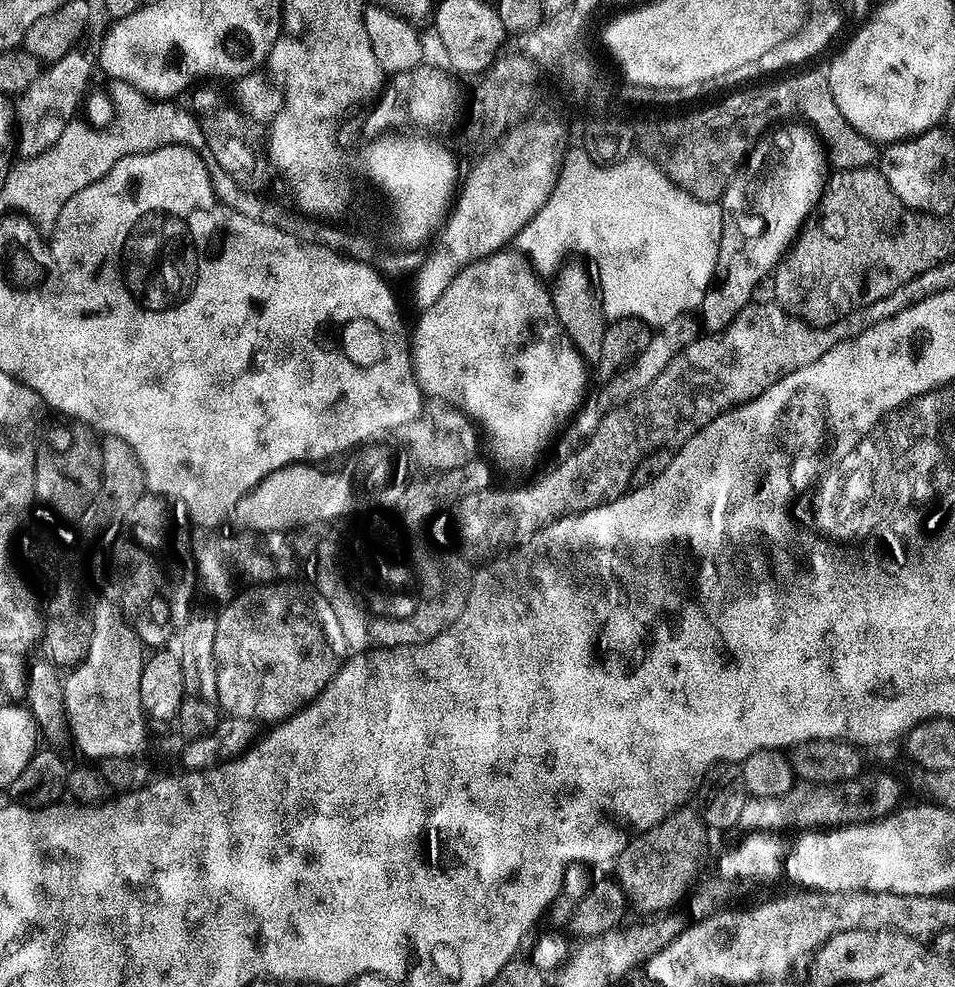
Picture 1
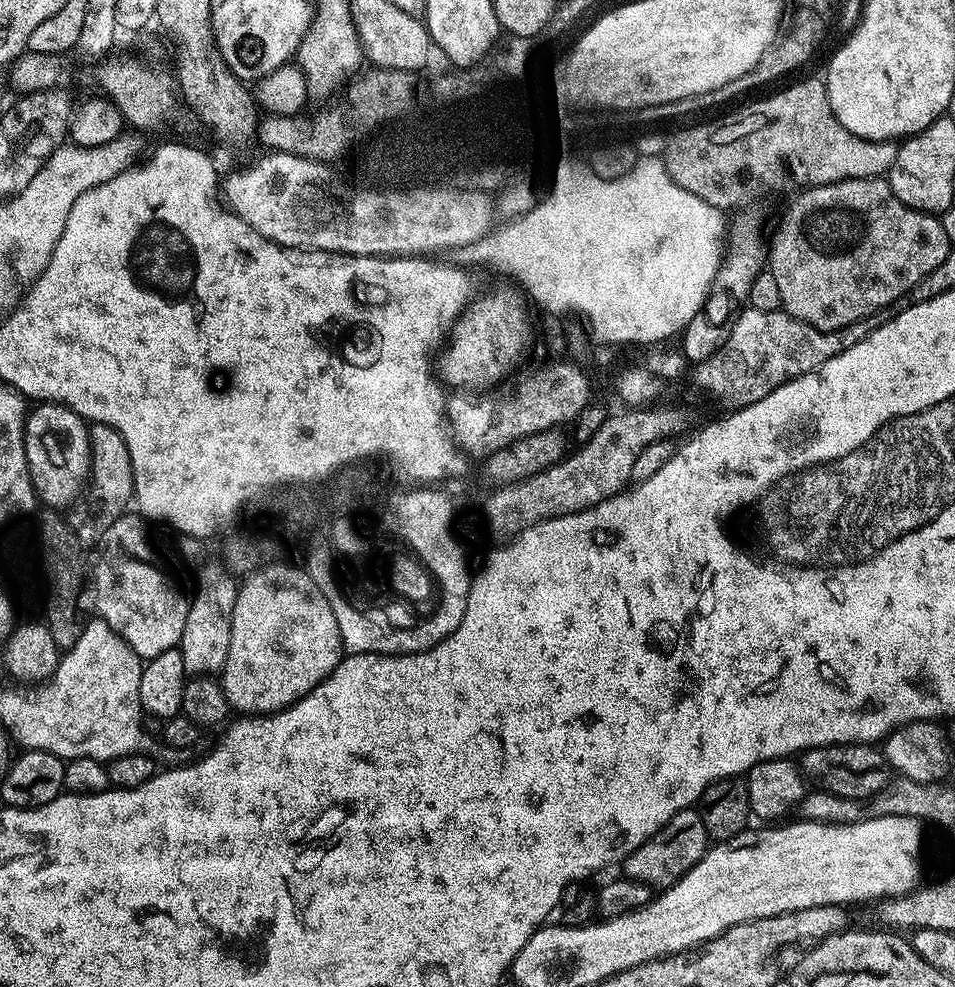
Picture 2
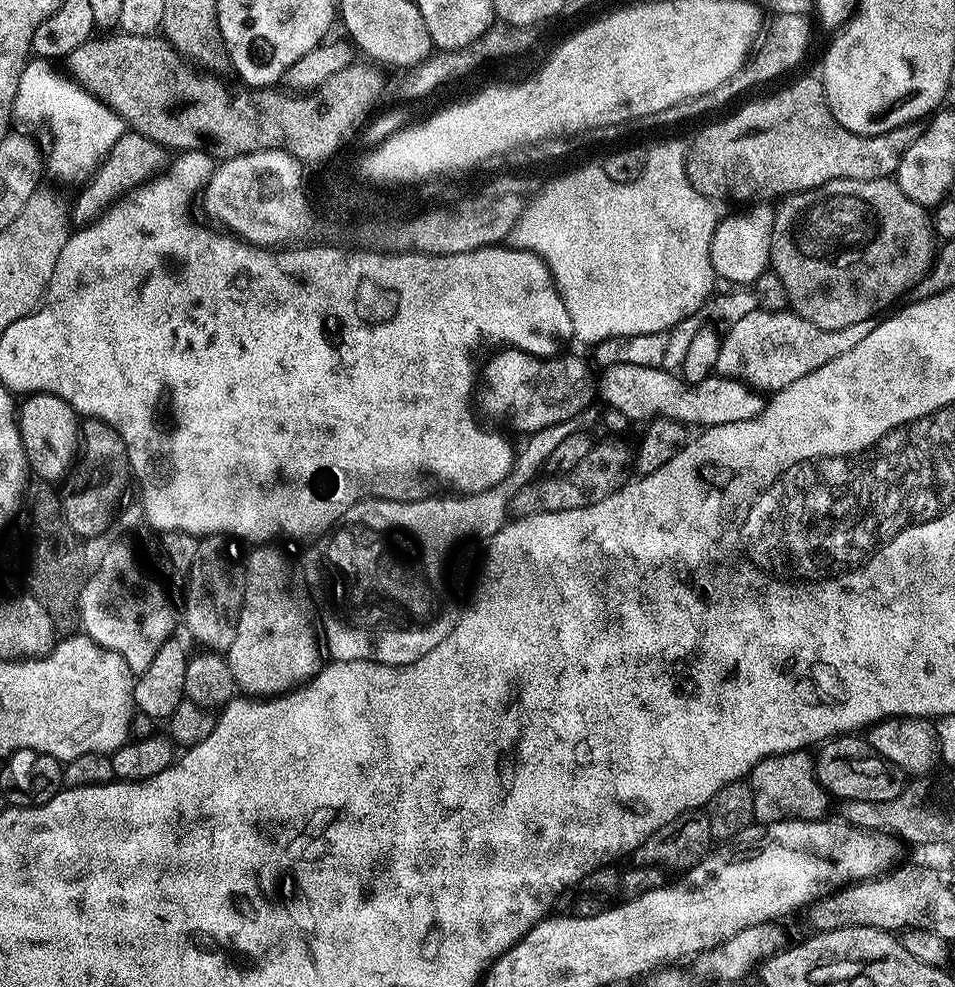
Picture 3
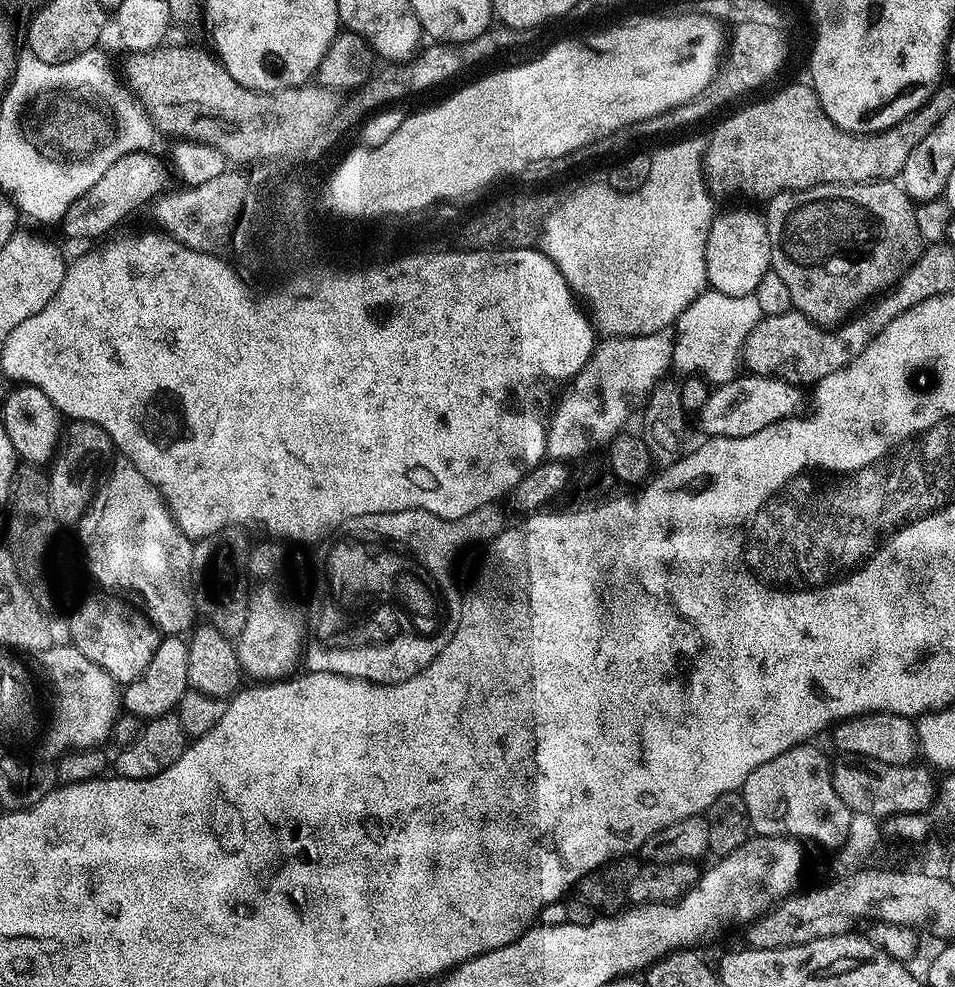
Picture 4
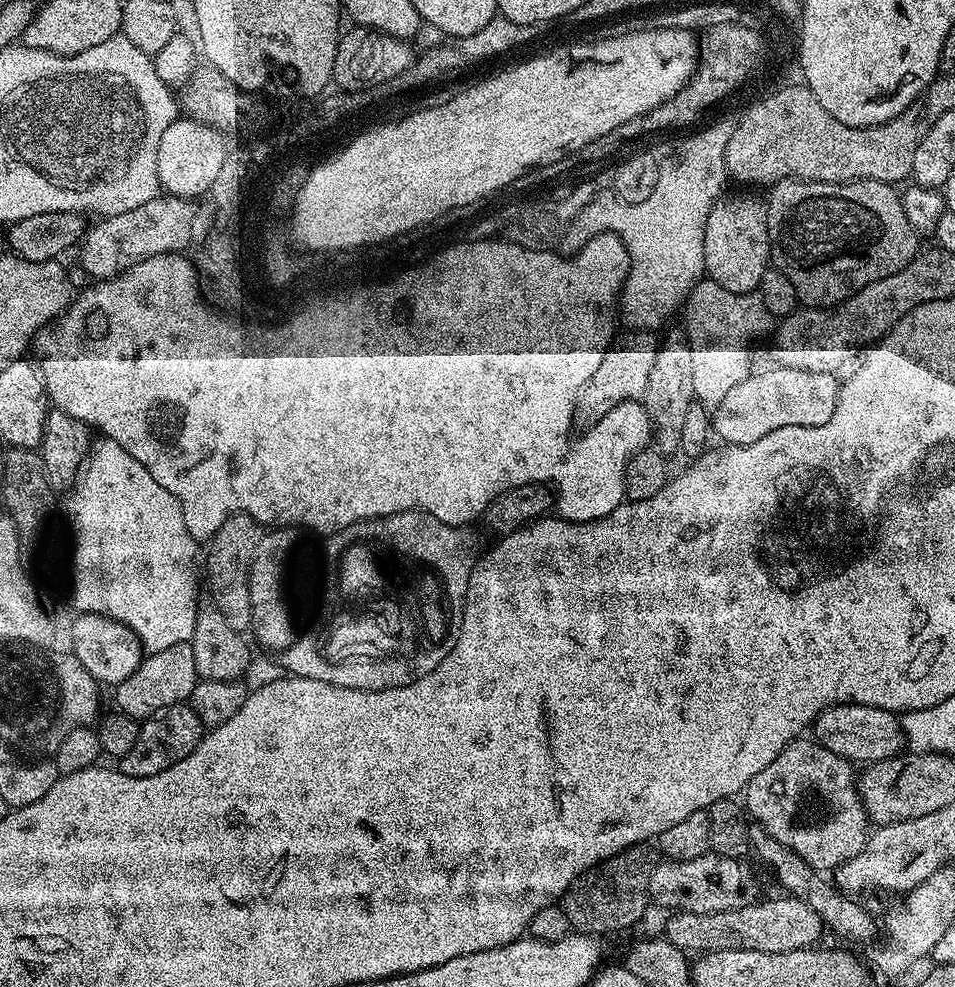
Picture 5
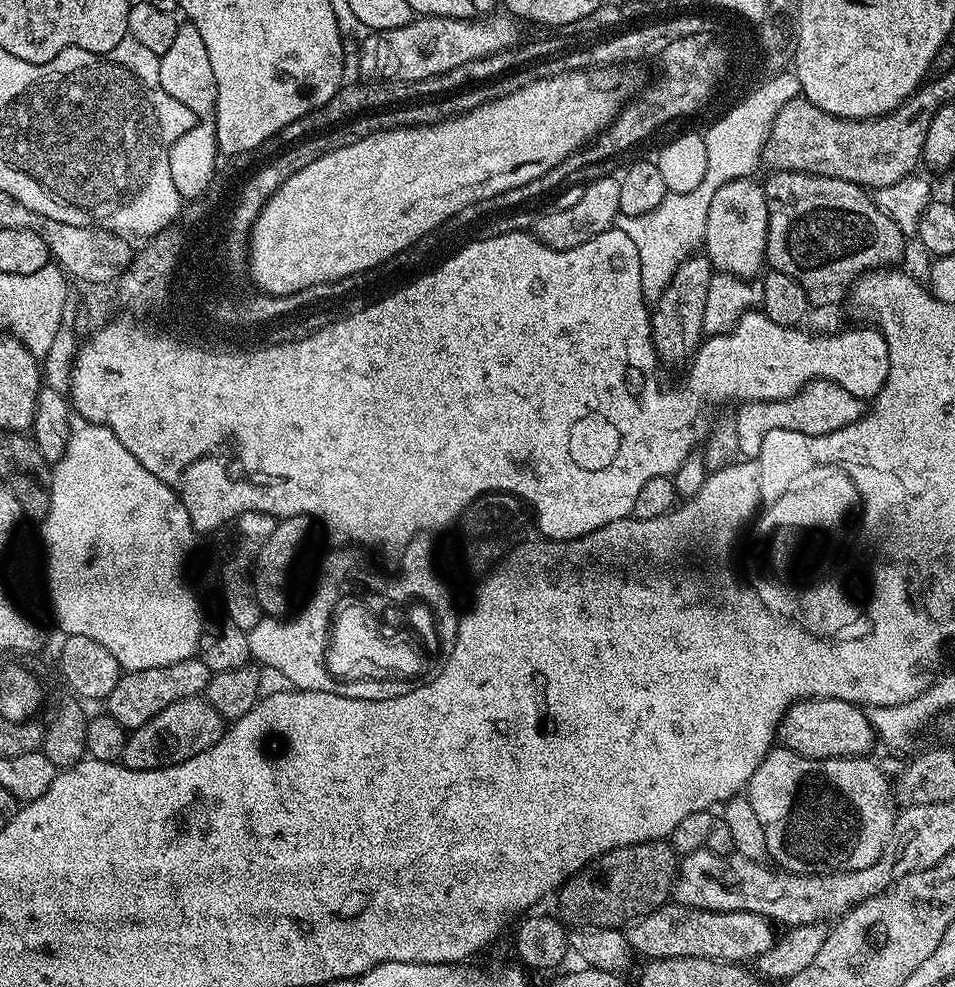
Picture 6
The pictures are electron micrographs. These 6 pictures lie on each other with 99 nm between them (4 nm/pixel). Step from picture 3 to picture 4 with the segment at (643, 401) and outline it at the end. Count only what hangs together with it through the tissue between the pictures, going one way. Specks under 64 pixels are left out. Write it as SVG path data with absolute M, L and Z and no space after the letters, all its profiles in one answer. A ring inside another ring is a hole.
M755 374L737 376L708 392L705 404L698 413L700 428L705 432L703 435L708 438L742 438L746 434L758 434L758 430L766 430L766 426L776 424L779 420L786 420L801 411L798 392L799 389L795 385L777 377Z

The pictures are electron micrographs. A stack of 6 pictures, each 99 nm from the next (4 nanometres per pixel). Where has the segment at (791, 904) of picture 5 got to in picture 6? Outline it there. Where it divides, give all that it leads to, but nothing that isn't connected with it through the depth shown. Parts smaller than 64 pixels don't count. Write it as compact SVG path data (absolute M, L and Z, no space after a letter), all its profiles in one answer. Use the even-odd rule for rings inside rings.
M669 902L637 920L626 935L635 953L648 960L706 958L721 962L754 962L776 945L773 921L753 912L711 912Z

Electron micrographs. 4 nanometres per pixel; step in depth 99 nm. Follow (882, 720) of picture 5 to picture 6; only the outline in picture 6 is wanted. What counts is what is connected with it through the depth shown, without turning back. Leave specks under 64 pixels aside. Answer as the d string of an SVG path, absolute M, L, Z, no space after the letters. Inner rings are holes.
M838 699L795 702L780 720L777 737L783 747L814 760L864 758L871 753L868 751L878 744L876 730L868 720L868 712L863 707Z

